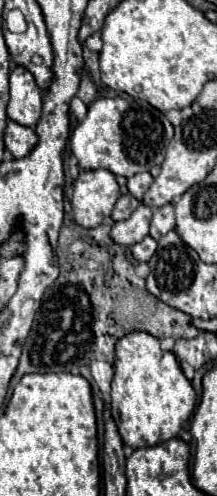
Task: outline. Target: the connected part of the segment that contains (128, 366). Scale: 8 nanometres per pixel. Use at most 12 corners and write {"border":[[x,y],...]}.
{"border":[[146,331],[116,343],[112,405],[132,449],[174,439],[196,393]]}

